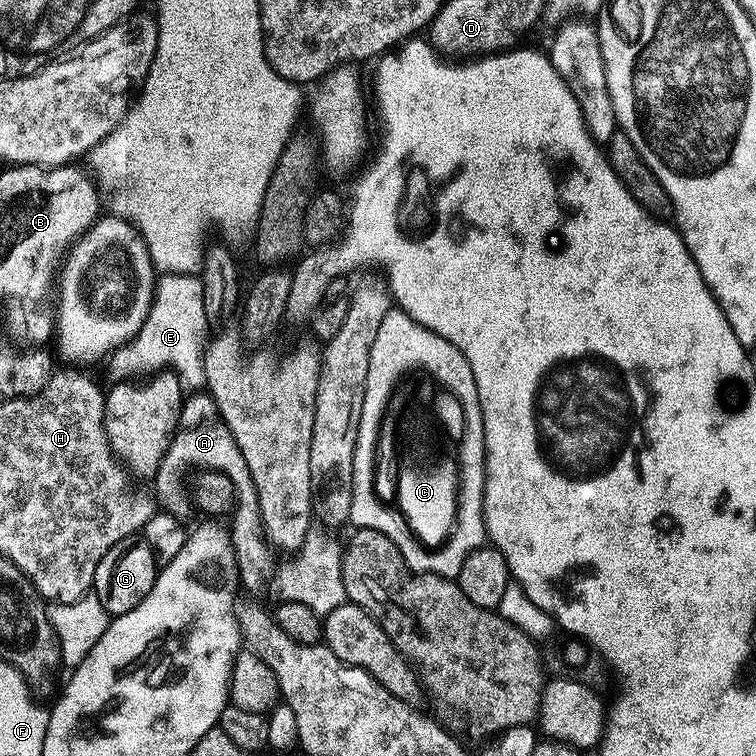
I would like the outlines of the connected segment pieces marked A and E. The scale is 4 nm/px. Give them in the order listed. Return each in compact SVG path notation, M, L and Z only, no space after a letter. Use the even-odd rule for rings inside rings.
M200 390L192 396L183 401L180 410L180 422L176 425L176 433L170 442L170 446L166 450L166 458L162 458L162 466L157 470L154 483L156 483L156 496L154 500L163 511L166 511L172 517L184 522L191 512L194 512L194 504L190 499L189 489L184 486L184 471L187 468L194 468L193 470L208 469L210 471L224 472L226 475L243 475L244 465L246 465L246 458L242 458L242 450L238 450L238 442L230 434L230 430L225 426L224 420L216 411L216 403L214 398L207 391Z
M196 274L161 275L156 281L152 308L148 312L142 330L138 330L133 340L129 340L127 344L117 348L107 357L108 372L116 376L112 378L132 382L161 370L171 370L185 389L203 389L206 384L204 339L210 336L206 312L203 310L203 288L204 283Z

